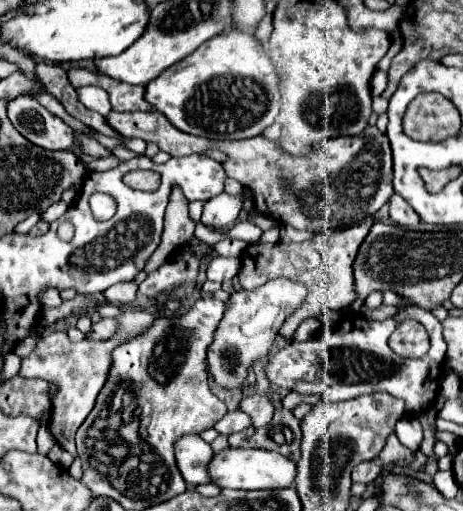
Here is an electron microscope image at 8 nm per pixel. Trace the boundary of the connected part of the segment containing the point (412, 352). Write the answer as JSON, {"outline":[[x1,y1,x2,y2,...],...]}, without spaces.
{"outline":[[403,322,389,338,389,348,403,358,421,358,430,348,426,329,419,322]]}

